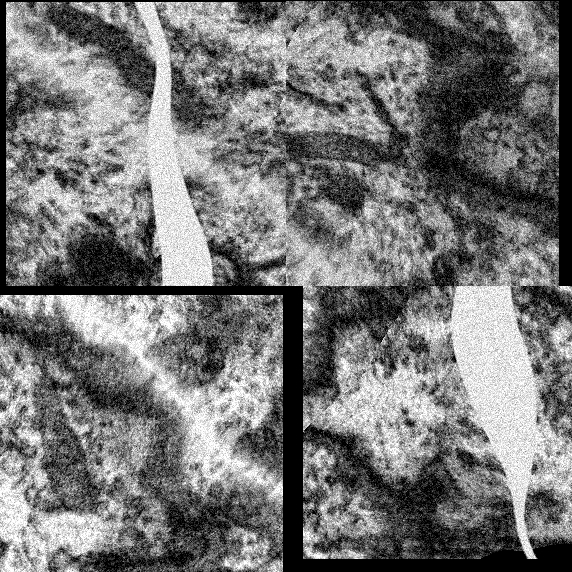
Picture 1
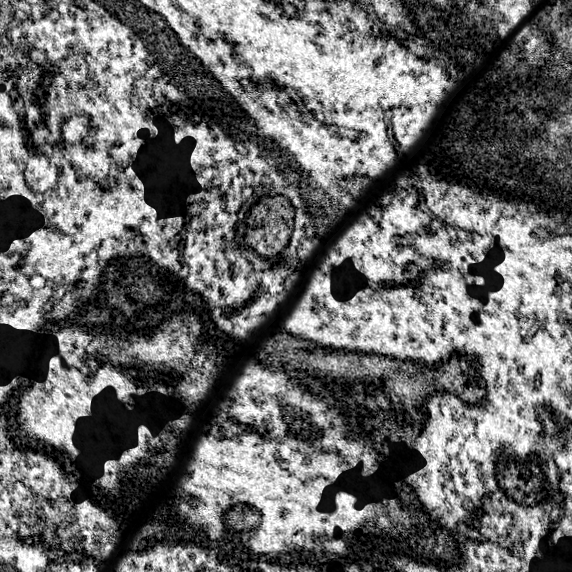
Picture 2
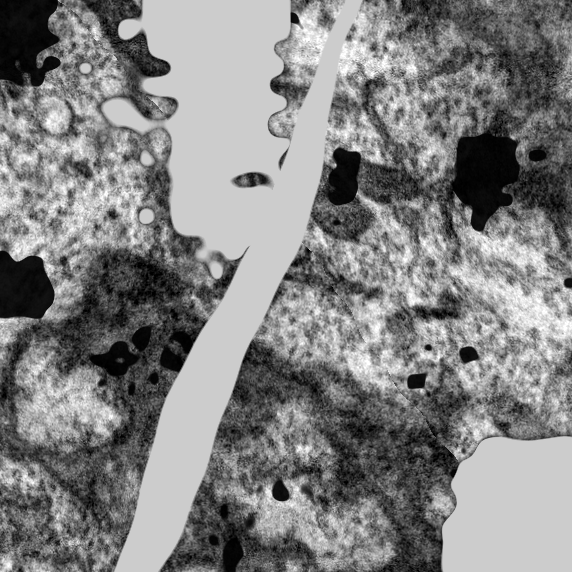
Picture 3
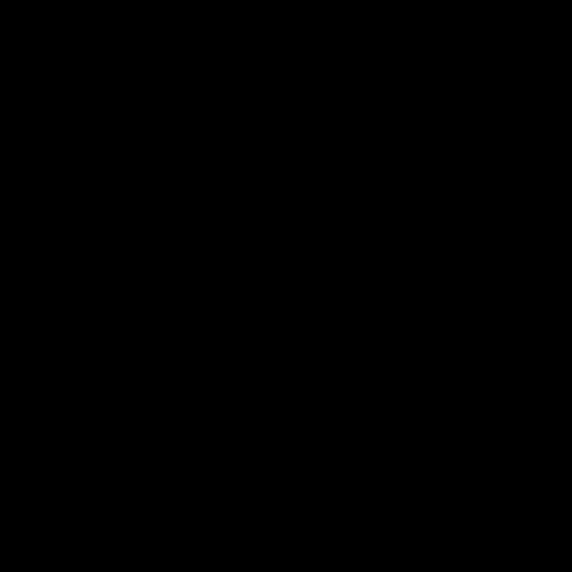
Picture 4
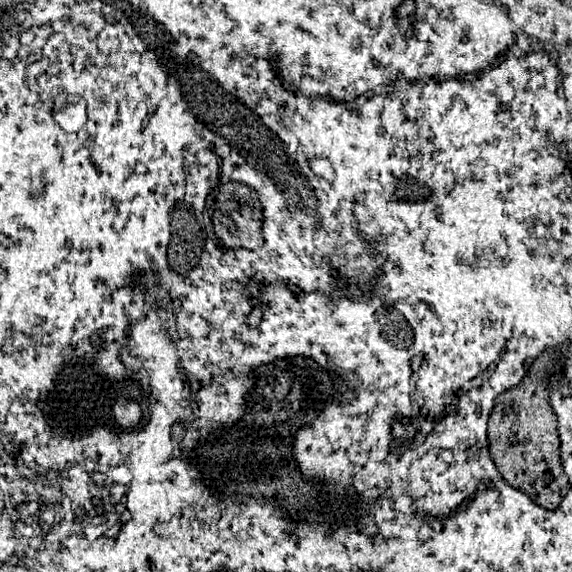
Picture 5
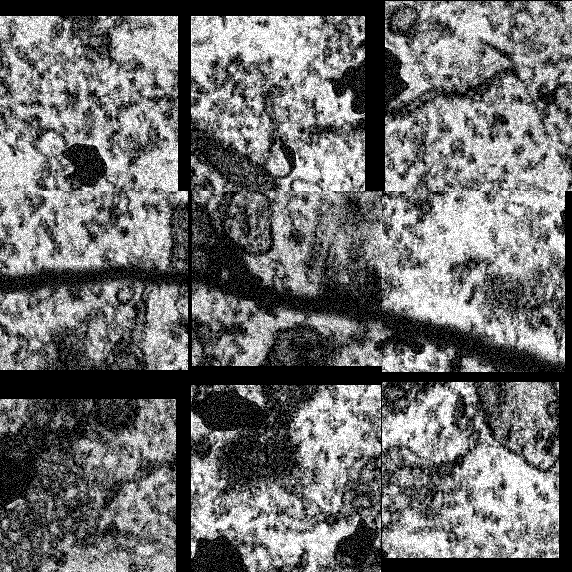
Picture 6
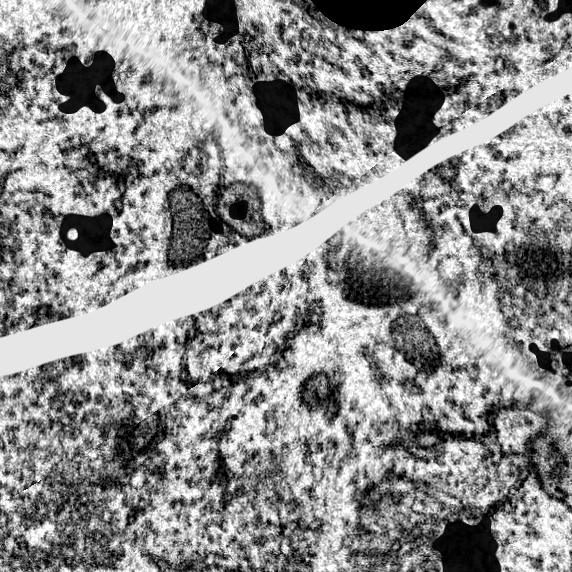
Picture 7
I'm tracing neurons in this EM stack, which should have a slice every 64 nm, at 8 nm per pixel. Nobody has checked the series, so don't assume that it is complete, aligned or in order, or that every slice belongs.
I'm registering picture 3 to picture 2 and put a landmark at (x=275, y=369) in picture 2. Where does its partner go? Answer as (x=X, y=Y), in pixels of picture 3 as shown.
(x=333, y=408)

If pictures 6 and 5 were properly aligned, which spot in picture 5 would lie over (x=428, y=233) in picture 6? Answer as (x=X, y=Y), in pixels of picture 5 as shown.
(x=434, y=223)

